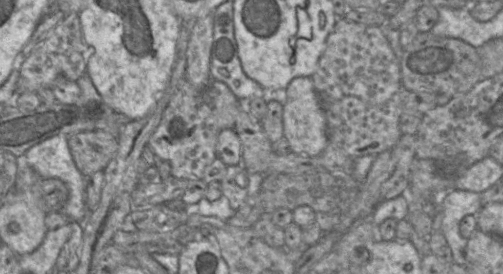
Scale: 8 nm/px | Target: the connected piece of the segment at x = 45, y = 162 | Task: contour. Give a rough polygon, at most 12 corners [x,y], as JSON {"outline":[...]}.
{"outline":[[57,135],[26,153],[42,179],[64,182],[62,212],[79,222],[87,210],[87,178],[76,167],[69,137]]}

